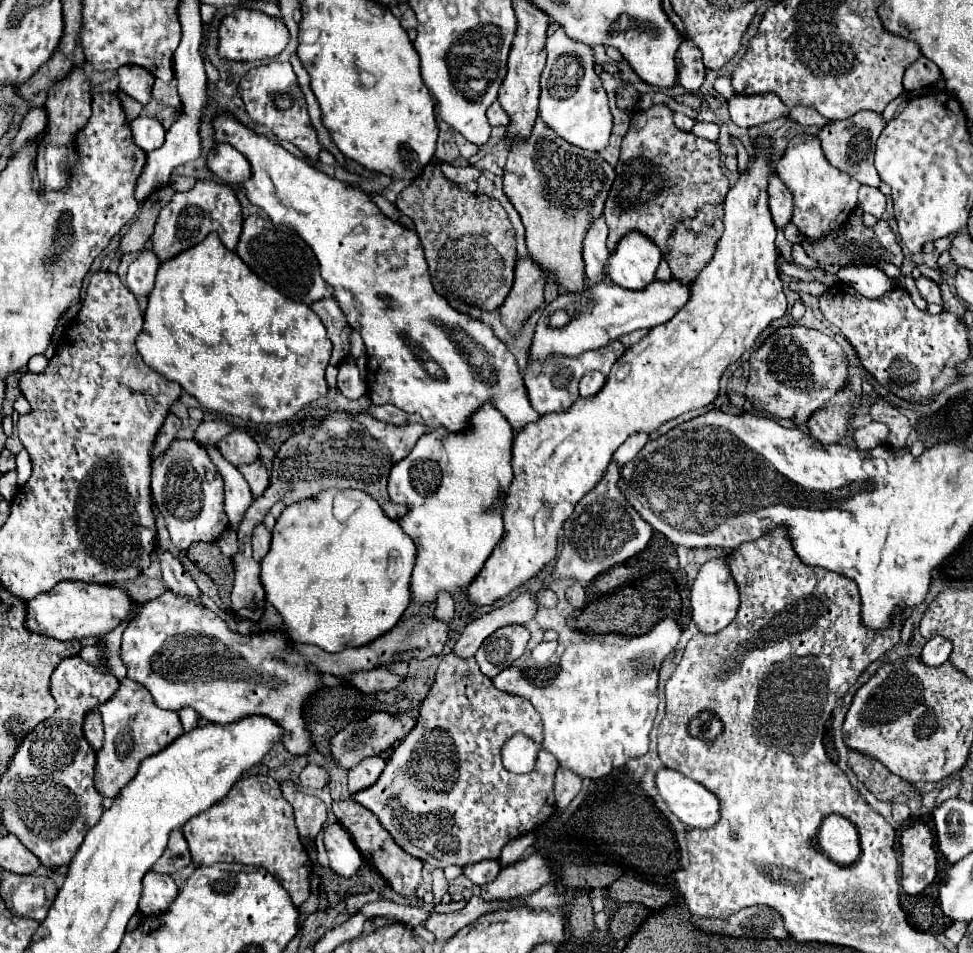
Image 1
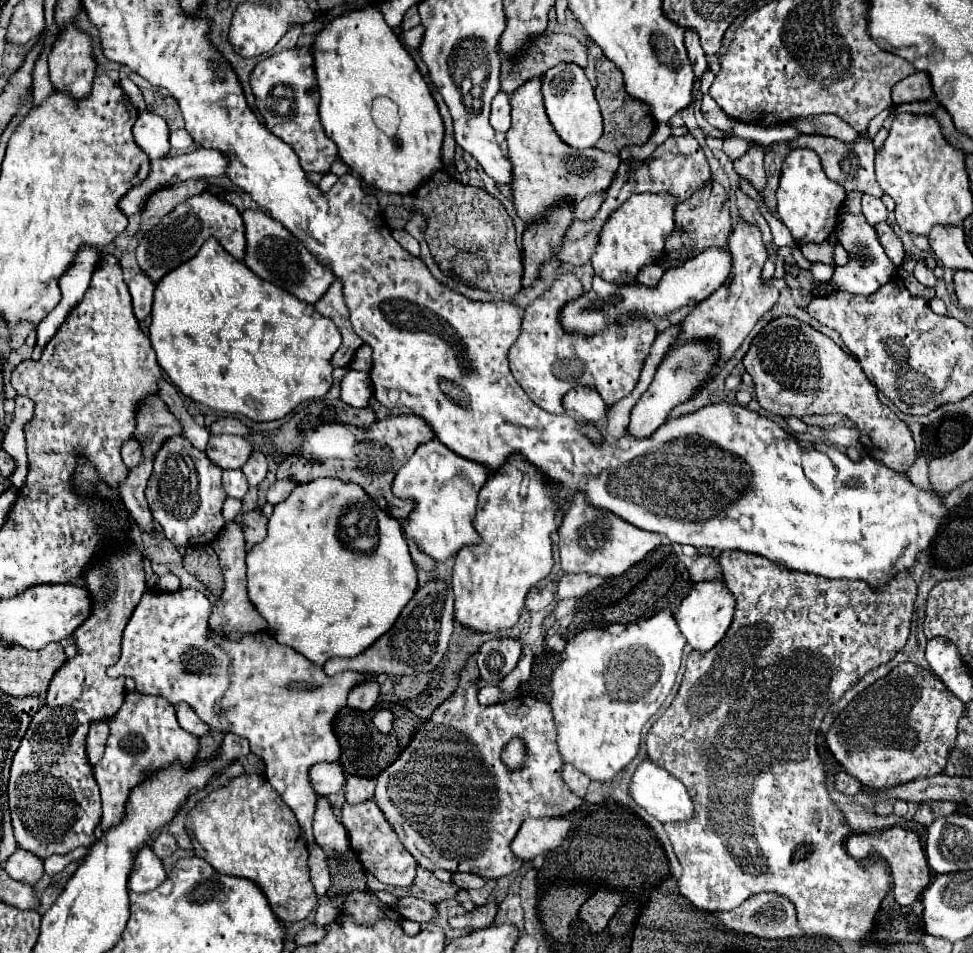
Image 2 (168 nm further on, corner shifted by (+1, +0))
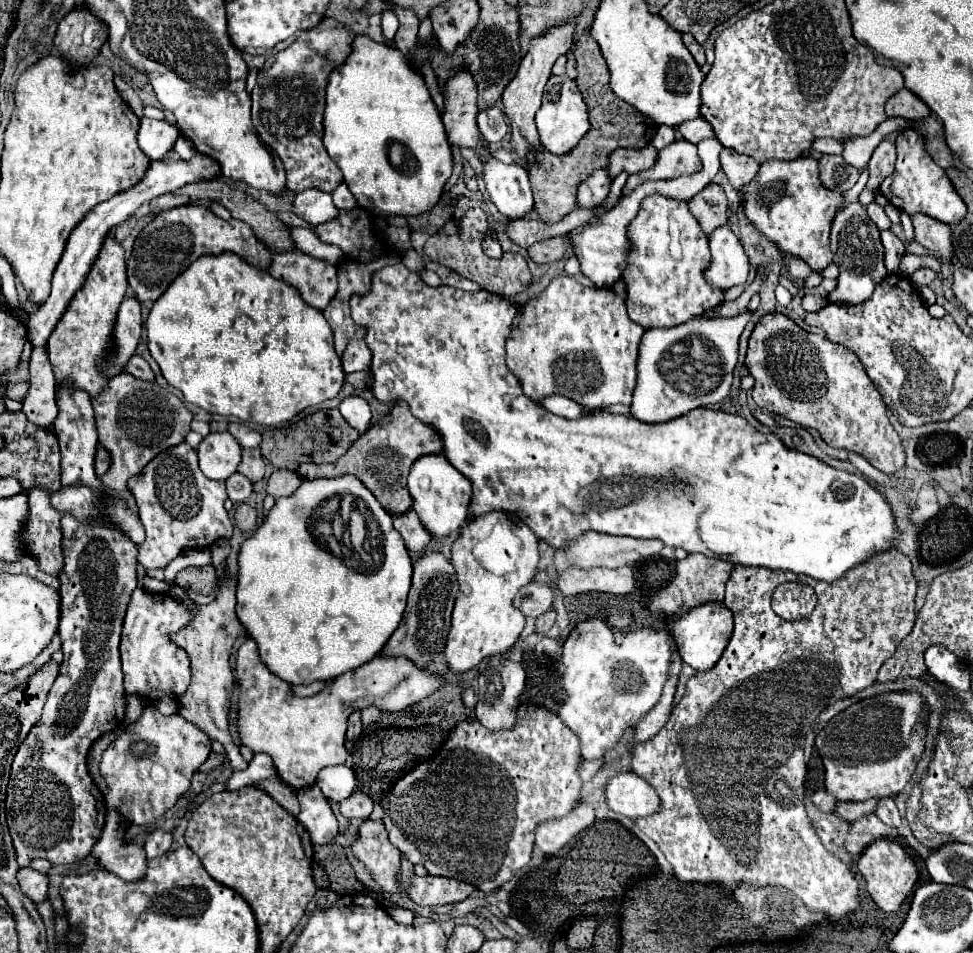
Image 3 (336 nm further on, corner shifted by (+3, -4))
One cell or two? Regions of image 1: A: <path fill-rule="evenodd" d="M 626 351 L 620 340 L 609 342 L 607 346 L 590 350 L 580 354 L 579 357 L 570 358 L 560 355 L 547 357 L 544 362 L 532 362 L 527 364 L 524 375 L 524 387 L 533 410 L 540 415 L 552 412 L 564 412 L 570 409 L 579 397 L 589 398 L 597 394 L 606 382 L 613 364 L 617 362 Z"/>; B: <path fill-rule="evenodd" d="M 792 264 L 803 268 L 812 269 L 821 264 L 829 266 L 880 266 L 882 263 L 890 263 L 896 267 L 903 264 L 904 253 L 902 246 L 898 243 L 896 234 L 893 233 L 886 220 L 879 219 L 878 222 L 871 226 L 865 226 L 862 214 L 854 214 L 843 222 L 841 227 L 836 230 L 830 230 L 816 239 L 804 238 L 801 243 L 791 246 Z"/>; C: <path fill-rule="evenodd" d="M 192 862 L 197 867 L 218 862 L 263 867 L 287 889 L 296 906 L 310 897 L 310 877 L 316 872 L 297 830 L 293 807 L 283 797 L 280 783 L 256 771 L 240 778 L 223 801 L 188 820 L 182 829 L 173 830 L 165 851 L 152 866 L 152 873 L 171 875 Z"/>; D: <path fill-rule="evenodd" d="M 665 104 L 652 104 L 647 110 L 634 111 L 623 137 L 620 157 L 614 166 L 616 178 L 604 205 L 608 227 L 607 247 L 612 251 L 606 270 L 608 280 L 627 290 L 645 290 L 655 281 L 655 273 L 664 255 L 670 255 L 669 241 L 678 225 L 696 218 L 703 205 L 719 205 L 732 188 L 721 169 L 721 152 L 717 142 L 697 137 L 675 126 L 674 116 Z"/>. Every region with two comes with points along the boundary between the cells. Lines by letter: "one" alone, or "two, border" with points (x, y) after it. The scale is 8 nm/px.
A: two, border (605, 377), (597, 370), (587, 371), (578, 382), (578, 394), (580, 396)
B: two, border (800, 243), (802, 249), (818, 264)
C: two, border (182, 829), (181, 832), (192, 861)
D: two, border (612, 252), (625, 236), (631, 232), (639, 232), (651, 240), (663, 255)

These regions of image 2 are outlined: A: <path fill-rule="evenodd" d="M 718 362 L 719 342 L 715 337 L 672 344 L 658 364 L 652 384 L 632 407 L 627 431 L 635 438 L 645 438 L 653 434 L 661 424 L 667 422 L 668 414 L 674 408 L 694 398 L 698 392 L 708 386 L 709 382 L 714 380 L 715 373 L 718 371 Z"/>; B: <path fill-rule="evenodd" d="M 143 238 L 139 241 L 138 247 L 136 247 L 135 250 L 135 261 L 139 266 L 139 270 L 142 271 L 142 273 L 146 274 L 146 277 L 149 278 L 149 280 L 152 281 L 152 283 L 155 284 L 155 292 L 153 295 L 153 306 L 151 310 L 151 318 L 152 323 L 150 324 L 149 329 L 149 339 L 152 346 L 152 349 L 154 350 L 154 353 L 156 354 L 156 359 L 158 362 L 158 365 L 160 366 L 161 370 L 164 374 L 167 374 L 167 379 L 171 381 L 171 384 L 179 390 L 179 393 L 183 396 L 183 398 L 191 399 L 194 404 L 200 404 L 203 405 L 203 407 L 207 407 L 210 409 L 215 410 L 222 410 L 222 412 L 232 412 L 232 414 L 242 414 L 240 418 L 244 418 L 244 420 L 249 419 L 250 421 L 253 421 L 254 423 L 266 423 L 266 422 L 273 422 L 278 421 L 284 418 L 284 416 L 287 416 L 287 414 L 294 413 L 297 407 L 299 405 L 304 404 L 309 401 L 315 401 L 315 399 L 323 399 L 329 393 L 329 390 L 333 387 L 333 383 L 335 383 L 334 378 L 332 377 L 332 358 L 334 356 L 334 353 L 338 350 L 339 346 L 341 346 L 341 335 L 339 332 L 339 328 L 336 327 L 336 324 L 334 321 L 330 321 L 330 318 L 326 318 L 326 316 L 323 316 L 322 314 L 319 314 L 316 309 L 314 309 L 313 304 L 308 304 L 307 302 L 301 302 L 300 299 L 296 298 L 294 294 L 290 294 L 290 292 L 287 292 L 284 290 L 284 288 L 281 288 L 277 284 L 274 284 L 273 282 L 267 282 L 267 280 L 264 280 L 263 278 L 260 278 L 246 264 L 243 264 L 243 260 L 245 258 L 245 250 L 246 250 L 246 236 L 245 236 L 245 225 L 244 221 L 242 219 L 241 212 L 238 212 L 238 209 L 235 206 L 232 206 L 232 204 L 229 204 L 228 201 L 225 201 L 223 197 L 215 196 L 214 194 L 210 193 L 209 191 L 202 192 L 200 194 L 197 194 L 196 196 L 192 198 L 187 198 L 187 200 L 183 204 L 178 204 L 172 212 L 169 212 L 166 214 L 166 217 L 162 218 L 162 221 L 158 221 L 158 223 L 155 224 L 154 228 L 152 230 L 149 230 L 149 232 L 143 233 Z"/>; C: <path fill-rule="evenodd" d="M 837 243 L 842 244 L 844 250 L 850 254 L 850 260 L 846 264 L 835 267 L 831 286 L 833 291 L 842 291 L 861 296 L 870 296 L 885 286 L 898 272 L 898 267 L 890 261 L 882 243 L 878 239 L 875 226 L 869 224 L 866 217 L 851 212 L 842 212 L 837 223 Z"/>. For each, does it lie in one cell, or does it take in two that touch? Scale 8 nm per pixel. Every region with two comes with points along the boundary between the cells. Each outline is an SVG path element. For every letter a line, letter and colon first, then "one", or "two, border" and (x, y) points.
A: one
B: two, border (242, 261), (235, 259), (211, 236), (192, 257), (169, 271), (156, 285)
C: one

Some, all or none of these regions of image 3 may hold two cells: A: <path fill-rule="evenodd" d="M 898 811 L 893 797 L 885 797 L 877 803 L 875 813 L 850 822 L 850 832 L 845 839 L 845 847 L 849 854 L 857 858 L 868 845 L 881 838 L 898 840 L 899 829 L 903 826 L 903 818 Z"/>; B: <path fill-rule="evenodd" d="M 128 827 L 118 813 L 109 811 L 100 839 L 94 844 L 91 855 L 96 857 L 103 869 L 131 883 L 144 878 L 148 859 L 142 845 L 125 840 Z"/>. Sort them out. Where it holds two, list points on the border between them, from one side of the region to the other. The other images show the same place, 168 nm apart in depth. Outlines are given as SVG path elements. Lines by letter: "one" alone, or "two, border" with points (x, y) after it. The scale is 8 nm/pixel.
A: two, border (875, 813), (888, 825), (899, 828)
B: one

